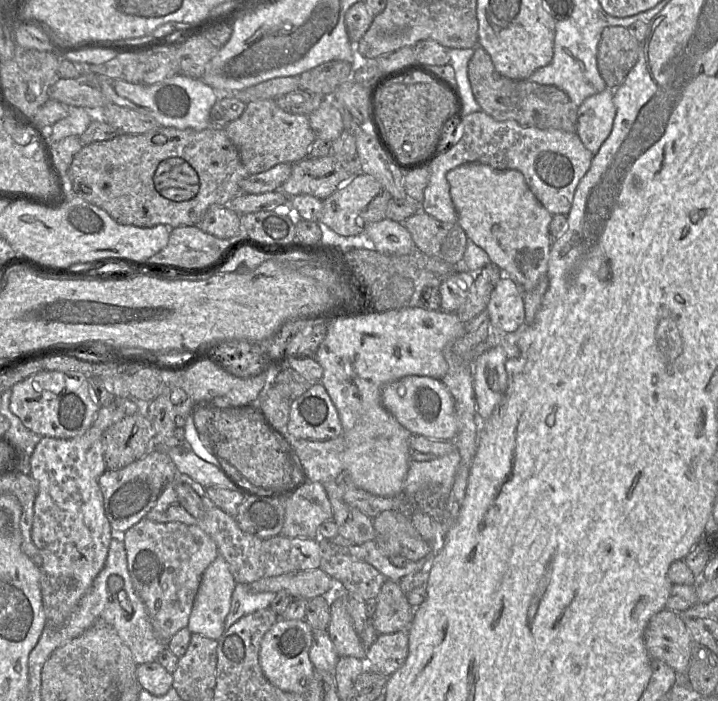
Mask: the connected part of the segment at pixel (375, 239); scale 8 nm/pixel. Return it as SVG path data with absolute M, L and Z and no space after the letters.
M385 218L370 224L365 233L375 250L384 254L408 255L416 249L410 232L401 222Z

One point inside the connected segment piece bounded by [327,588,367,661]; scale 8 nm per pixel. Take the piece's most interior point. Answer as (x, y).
(346, 641)

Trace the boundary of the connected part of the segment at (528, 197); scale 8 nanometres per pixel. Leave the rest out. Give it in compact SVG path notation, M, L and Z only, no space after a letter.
M466 163L450 170L446 180L457 212L457 224L470 241L487 253L491 264L512 279L520 291L531 291L547 279L553 243L549 225L553 215L531 192L521 172Z

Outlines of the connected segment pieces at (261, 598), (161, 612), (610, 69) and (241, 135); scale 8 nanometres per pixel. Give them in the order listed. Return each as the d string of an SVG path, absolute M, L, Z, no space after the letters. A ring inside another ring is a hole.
M236 583L231 598L231 607L224 622L225 630L241 617L268 608L274 597L273 592L256 593L250 591L248 584Z
M145 517L121 534L121 538L134 589L146 606L156 637L166 643L180 629L187 627L202 574L217 557L217 546L213 539L196 525L182 522L157 523Z
M626 27L604 28L597 49L597 67L606 89L615 90L623 83L638 60L639 44Z
M275 99L246 103L243 114L223 128L227 137L237 148L246 174L257 174L280 163L291 163L306 158L316 135L308 115L299 115L282 110Z

